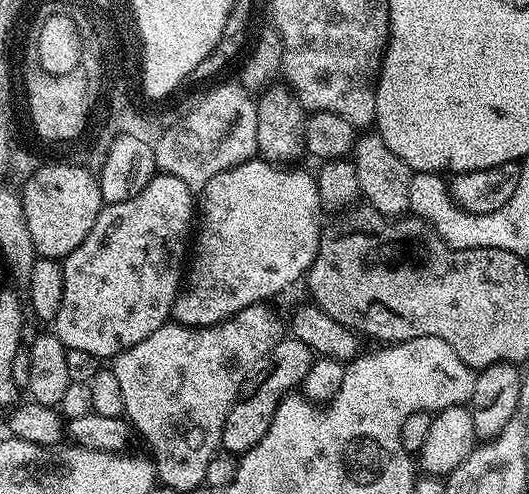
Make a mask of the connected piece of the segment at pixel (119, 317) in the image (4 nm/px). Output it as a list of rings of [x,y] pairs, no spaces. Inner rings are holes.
[[[156,173],[137,197],[104,206],[93,229],[89,229],[89,237],[85,237],[85,241],[81,241],[81,245],[62,260],[65,293],[61,296],[61,309],[57,309],[53,333],[67,350],[81,349],[100,361],[107,361],[137,345],[137,341],[145,341],[149,333],[157,333],[157,329],[172,318],[175,299],[185,279],[189,240],[196,215],[197,199],[193,188],[185,185],[181,177],[162,173]]]

